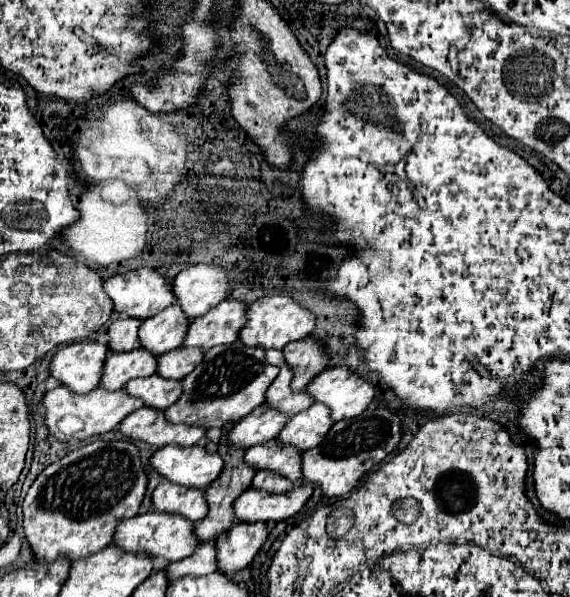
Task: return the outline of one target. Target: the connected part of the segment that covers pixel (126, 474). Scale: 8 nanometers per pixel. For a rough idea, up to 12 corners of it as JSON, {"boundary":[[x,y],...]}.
{"boundary":[[93,441],[37,475],[23,529],[39,563],[85,559],[135,517],[133,441]]}

